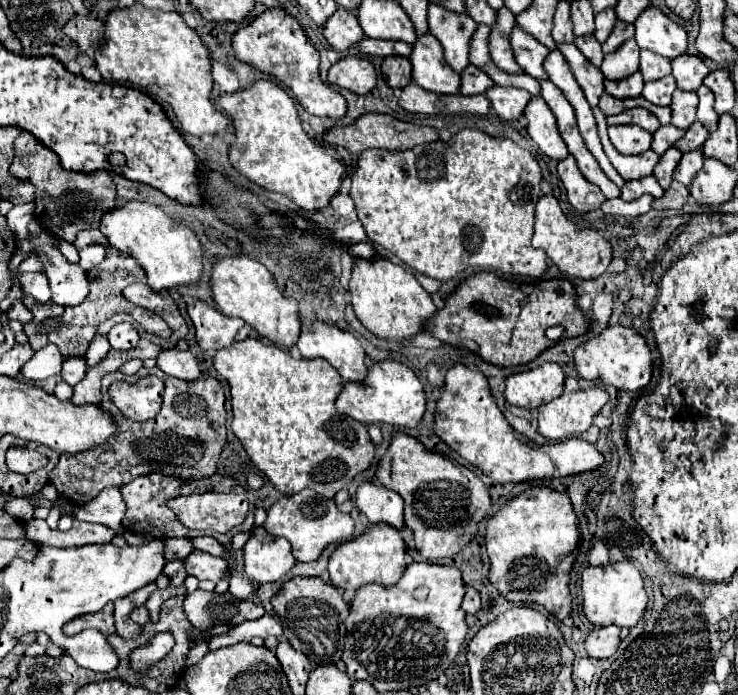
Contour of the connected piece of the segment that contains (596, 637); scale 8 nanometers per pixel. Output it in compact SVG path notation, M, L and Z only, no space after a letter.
M608 625L608 627L596 627L588 637L586 637L586 653L592 659L610 659L618 645L620 645L620 627Z

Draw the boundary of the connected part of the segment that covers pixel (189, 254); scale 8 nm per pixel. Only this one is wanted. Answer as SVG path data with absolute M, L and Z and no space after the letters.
M122 201L102 217L100 231L112 247L134 257L146 271L154 291L196 285L202 279L202 245L192 229L168 217L158 205L142 201Z

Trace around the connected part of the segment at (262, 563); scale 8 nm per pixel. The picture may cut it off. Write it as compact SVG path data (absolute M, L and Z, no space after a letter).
M262 527L252 529L252 537L244 545L244 571L252 581L280 581L294 565L296 559L286 539L274 539Z

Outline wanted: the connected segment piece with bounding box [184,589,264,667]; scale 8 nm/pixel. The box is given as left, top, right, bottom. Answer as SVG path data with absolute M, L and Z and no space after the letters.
M196 589L194 593L188 593L184 597L184 611L186 611L186 619L190 621L192 625L192 651L188 651L188 661L186 661L186 667L192 667L194 663L198 663L206 651L208 651L208 641L202 639L202 635L208 635L212 627L216 625L238 625L246 619L258 619L264 615L264 609L262 605L258 603L252 603L252 601L246 601L246 599L236 599L232 597L230 593L214 593L214 591L202 591L202 589Z

